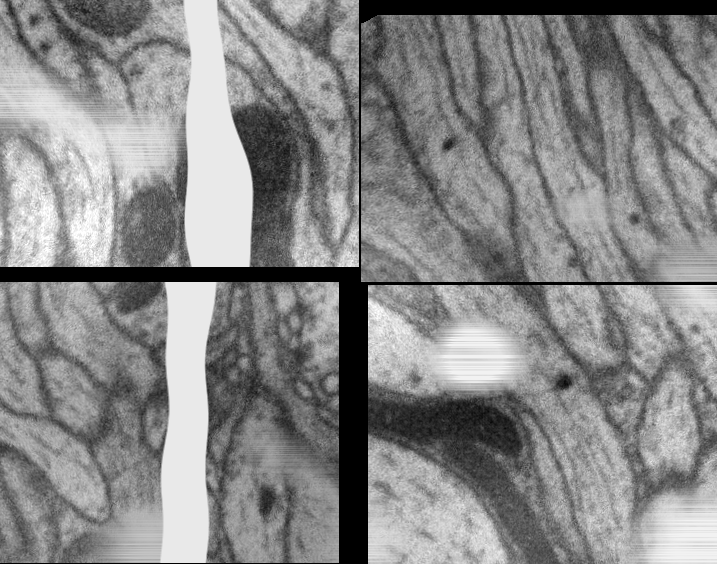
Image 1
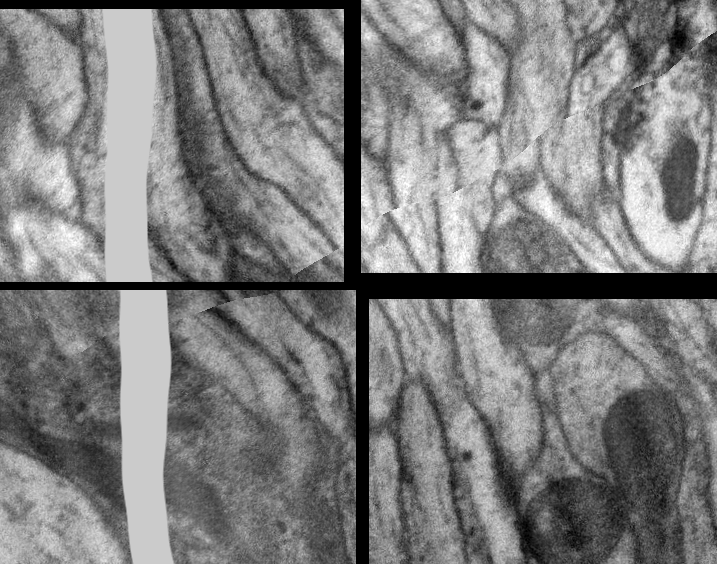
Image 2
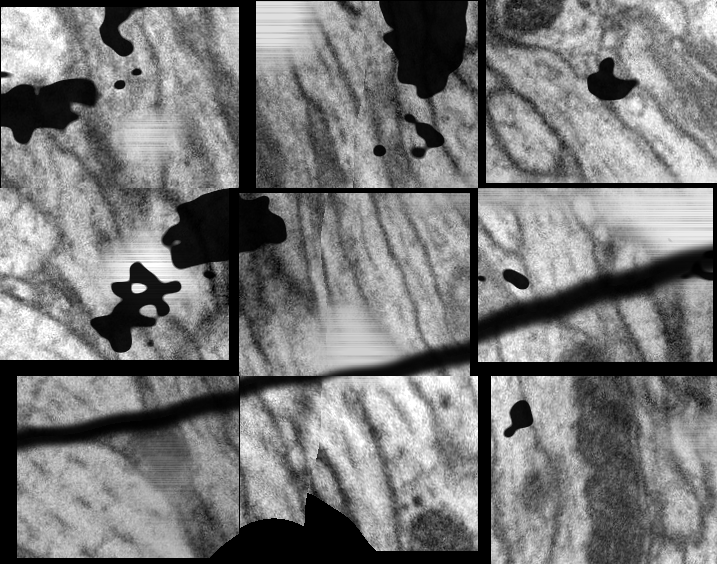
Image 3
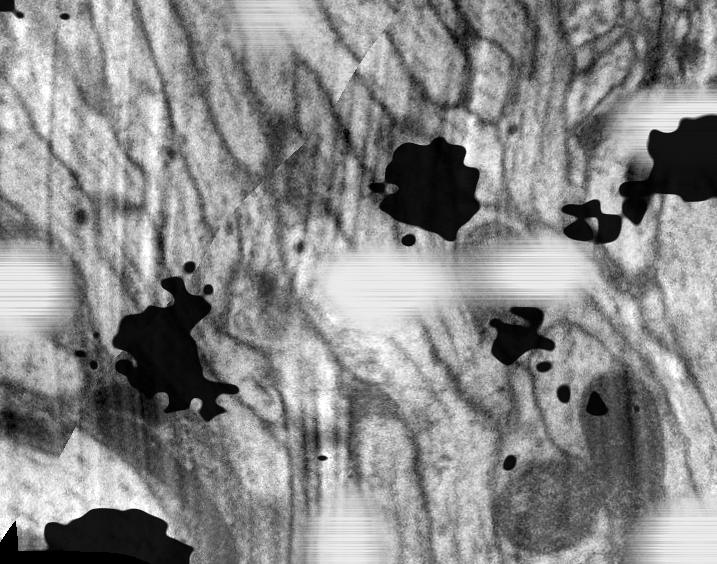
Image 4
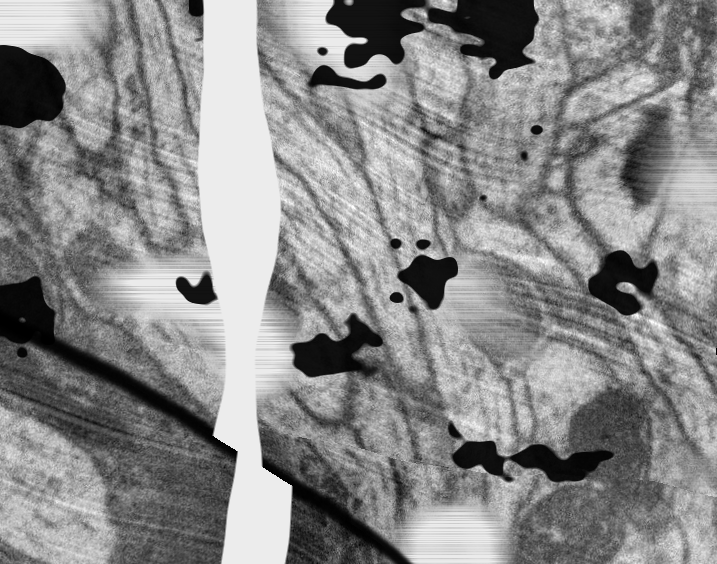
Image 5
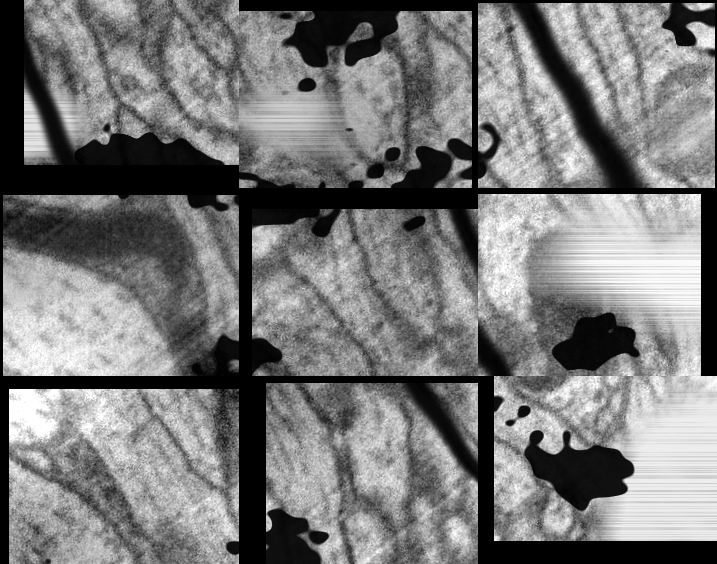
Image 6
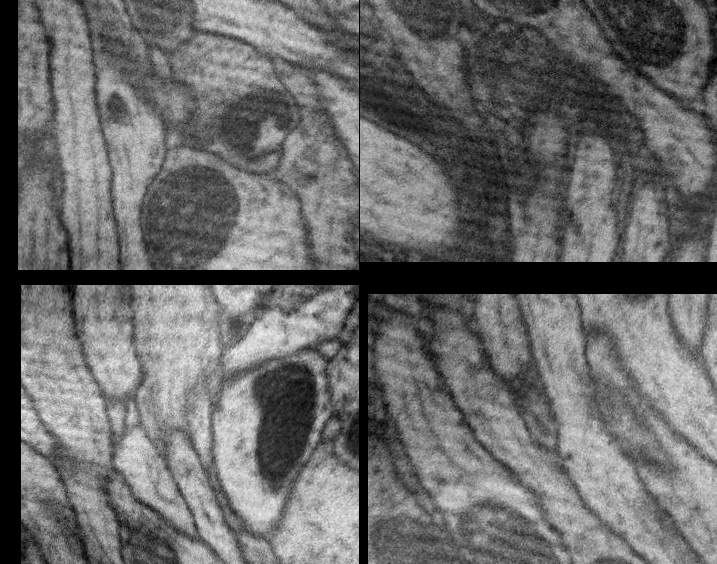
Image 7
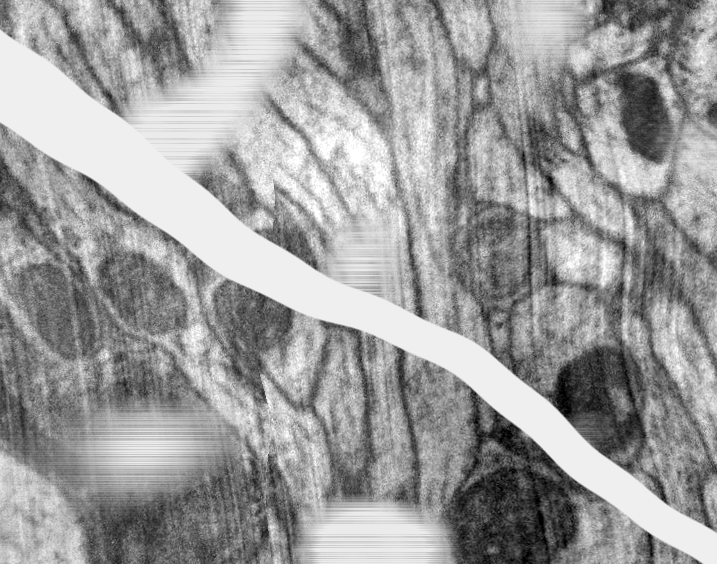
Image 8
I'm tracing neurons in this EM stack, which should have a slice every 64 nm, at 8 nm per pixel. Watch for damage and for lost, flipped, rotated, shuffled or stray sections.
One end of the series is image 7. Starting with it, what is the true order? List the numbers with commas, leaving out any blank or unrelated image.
7, 8, 5, 2, 4, 1, 6, 3

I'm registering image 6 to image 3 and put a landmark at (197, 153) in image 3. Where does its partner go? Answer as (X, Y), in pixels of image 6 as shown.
(465, 317)

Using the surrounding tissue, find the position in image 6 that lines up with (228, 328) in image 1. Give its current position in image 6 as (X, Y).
(603, 401)

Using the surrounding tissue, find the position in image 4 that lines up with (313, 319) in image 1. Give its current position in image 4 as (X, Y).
(703, 24)

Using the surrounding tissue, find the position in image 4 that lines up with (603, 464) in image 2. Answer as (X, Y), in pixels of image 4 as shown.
(580, 443)

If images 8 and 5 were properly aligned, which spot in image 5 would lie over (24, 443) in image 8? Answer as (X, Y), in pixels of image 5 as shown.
(38, 400)

